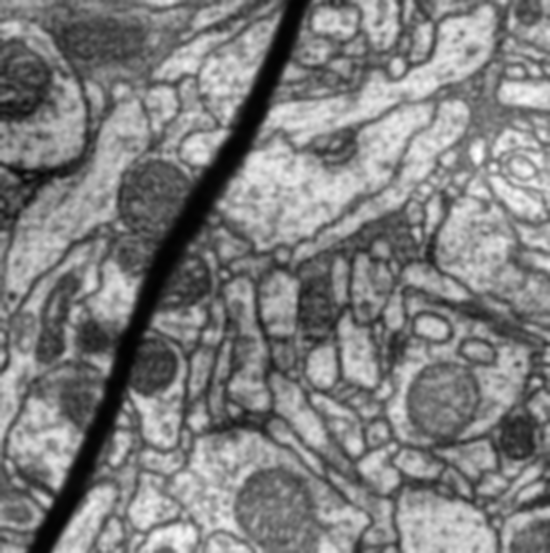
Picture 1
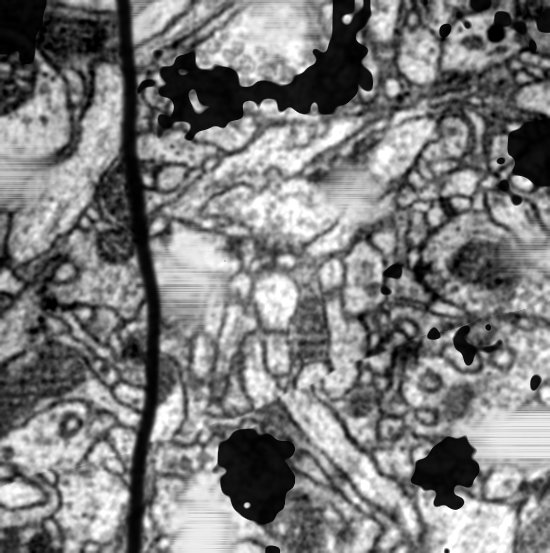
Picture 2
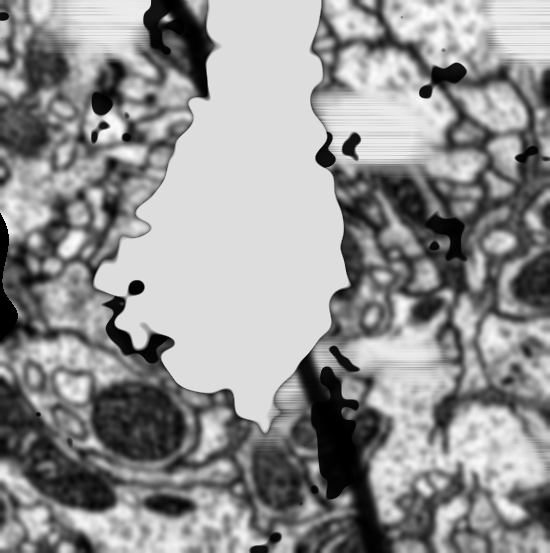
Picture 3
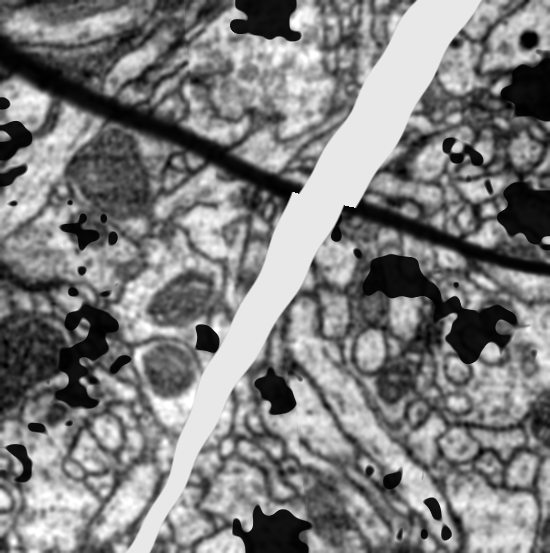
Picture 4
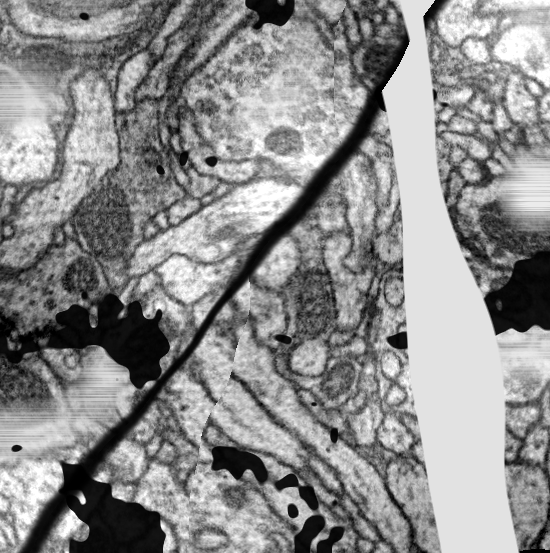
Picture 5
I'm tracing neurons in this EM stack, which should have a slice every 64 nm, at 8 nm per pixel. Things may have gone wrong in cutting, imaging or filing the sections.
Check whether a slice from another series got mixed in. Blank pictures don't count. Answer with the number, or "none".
3

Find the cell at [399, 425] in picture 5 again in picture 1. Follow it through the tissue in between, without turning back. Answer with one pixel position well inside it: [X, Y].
[420, 465]

